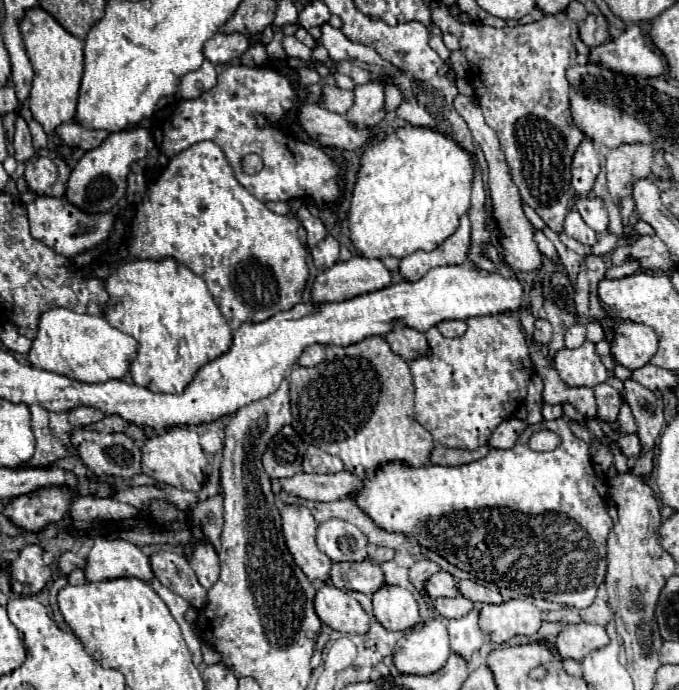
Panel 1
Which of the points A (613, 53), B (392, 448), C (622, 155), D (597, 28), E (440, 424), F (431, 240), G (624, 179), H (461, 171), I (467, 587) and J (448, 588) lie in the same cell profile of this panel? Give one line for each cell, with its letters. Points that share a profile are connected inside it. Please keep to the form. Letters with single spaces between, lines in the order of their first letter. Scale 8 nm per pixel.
A
B
C G
D
E
F H
I
J

